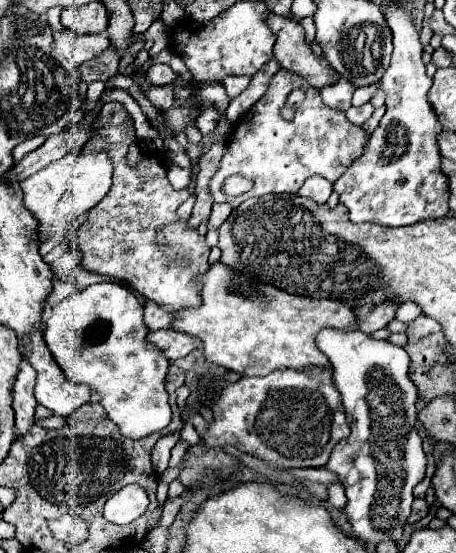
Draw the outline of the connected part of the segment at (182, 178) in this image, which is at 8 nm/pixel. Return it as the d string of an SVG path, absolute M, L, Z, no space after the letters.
M171 165L167 167L167 178L171 184L171 186L175 190L182 190L187 187L189 182L191 181L191 170L183 169L176 165Z

